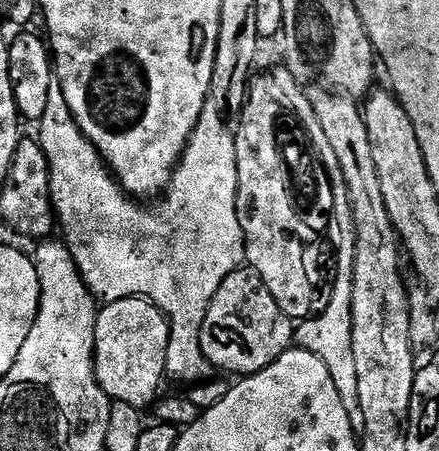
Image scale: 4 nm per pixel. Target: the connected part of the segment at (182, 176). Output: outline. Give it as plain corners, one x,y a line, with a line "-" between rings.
54,81
52,89
48,92
48,108
44,108
44,116
36,123
38,134
36,140
42,145
44,156
50,162
50,202
54,206
57,225
60,227
61,237
66,243
66,247
72,252
76,268
84,280
84,284
90,289
90,294
95,303
105,304
111,301
115,292
125,292
130,296
141,296
150,299
154,305
162,309
162,313
170,319
170,339
168,340
168,364
166,365
167,375
171,379
175,378
178,382
185,384
201,384
215,377
216,371
212,363
204,356
202,345
200,344
200,332
204,324
204,316
208,316
208,308
220,292
220,284
232,276
232,272
243,269
246,262
246,237
242,231
242,219
238,209
238,169
236,168
236,144
234,143
234,130
231,123
223,118
217,110
207,108
196,128
190,134
190,139
186,145
186,151
182,154
177,166
174,167
168,189
157,200
149,204
143,204
139,199
129,195
114,177
111,169
107,166
106,161
100,156
100,152
93,144
86,139
84,132
74,122
73,116
68,108
68,100
64,100
64,92
60,88
58,81

